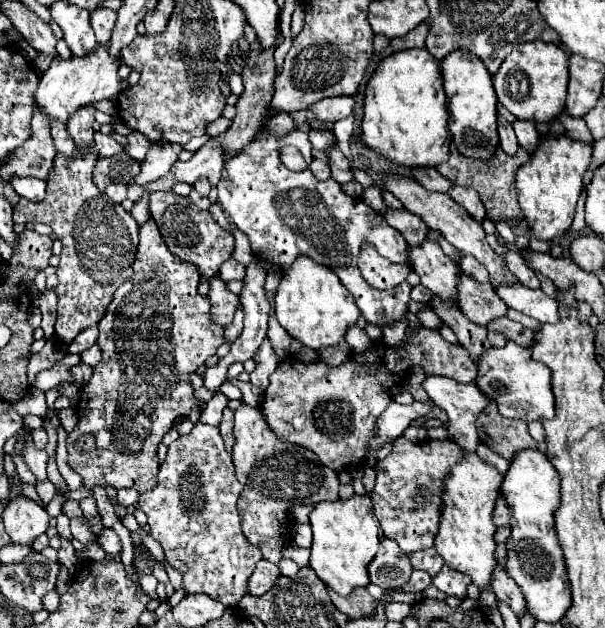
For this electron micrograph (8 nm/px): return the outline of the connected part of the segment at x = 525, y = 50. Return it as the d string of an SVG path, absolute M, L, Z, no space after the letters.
M527 41L517 45L499 71L493 75L493 85L499 101L517 117L547 123L565 109L567 83L569 83L569 55L555 43Z

